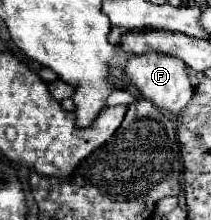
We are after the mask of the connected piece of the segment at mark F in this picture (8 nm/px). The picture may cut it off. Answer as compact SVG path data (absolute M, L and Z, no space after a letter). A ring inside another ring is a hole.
M143 53L143 55L131 55L127 59L127 67L125 67L125 75L129 79L131 85L135 85L135 89L149 99L153 105L167 109L171 113L179 113L183 111L191 97L193 97L193 87L191 81L187 77L187 65L171 55L165 53Z

